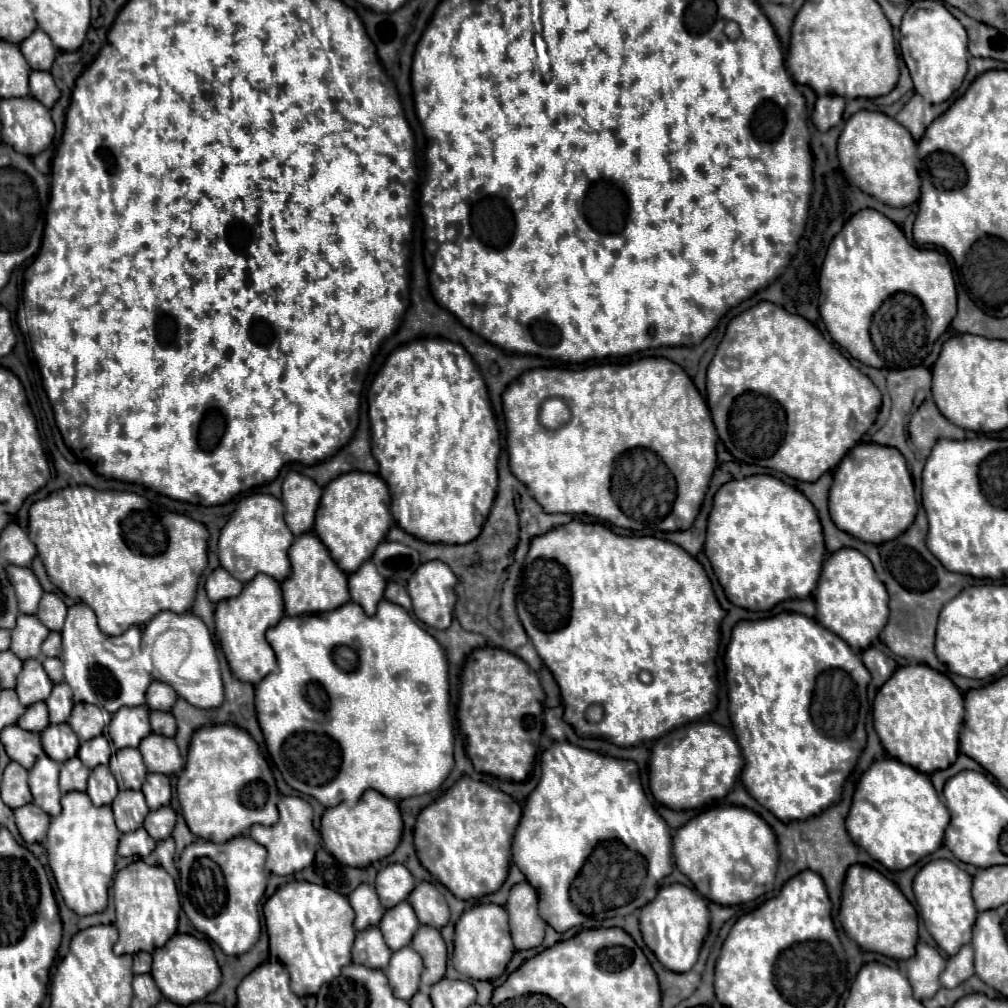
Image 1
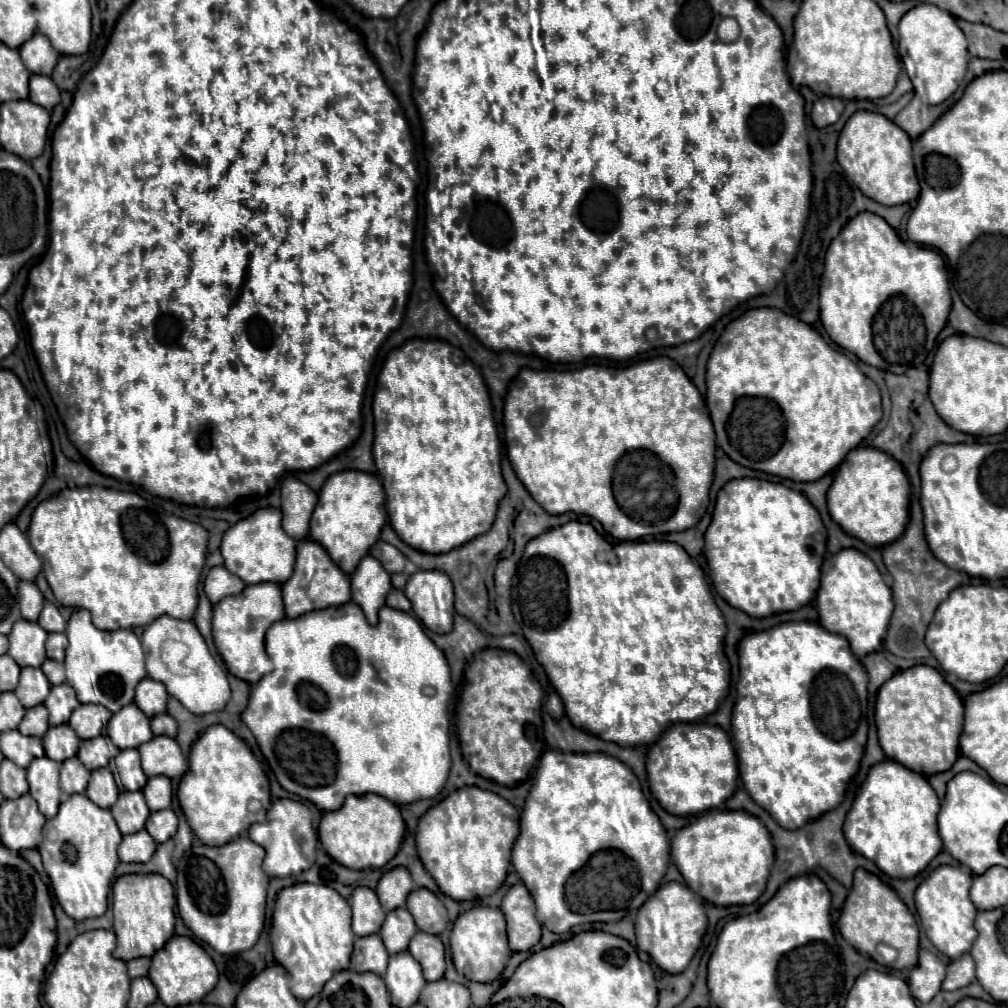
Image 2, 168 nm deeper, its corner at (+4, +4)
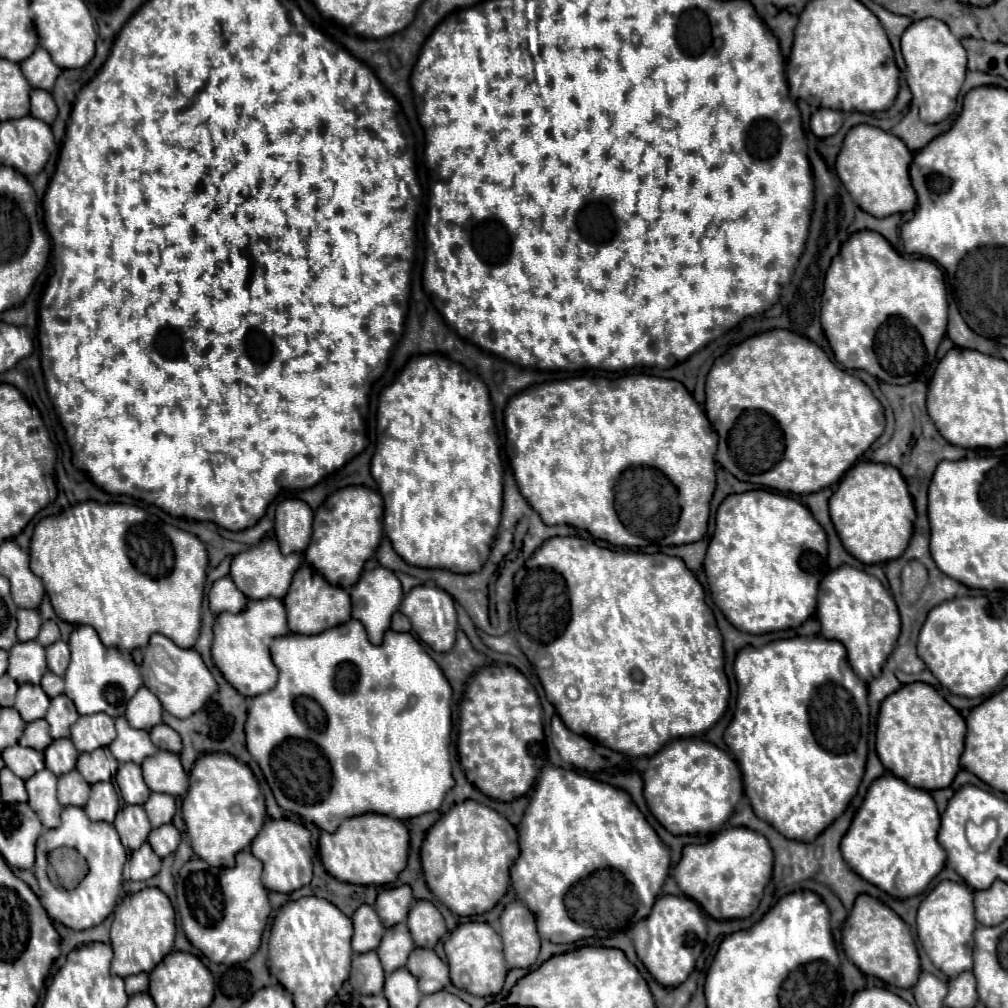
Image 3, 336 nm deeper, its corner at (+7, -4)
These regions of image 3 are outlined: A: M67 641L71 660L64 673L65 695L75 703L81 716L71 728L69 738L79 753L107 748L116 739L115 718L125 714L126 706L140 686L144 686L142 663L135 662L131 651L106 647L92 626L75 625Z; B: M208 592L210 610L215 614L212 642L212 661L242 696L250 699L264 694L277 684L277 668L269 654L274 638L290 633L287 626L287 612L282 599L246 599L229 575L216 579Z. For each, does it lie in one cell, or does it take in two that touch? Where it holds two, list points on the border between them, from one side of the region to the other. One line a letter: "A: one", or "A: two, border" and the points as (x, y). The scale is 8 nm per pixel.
A: two, border (81, 715), (103, 712), (114, 719)
B: two, border (248, 599), (244, 607), (236, 613), (222, 611), (216, 615)

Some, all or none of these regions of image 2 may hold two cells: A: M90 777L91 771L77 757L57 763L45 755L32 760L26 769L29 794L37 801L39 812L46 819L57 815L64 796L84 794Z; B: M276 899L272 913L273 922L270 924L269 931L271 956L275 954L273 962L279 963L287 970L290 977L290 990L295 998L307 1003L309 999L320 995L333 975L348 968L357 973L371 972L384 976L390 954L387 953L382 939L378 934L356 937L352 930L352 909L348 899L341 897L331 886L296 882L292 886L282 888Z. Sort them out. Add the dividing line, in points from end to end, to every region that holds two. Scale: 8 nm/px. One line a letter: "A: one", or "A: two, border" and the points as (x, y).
A: two, border (60, 763), (59, 788), (63, 796)
B: two, border (356, 937), (353, 941), (353, 948), (349, 957), (349, 967)

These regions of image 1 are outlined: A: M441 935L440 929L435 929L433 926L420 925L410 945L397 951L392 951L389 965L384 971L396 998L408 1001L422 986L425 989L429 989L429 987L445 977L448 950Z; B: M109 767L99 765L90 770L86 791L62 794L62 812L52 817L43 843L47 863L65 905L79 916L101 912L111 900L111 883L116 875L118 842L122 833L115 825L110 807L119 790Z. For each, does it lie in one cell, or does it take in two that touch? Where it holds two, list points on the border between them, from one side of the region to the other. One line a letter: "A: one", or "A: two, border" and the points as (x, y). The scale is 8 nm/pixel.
A: two, border (410, 945), (421, 958), (422, 969), (419, 977), (421, 986)
B: two, border (86, 791), (87, 796), (96, 805), (109, 805)

